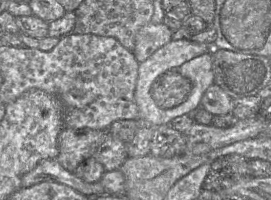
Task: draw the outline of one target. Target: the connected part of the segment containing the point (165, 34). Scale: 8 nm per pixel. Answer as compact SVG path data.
M152 22L143 26L135 38L132 50L138 63L147 60L156 50L171 41L172 31L164 24Z

